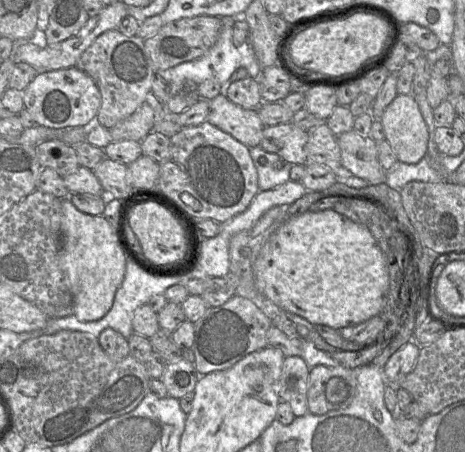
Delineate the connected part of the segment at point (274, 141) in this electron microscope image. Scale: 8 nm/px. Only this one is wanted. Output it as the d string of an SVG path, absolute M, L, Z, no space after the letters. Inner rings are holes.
M288 122L265 127L260 147L267 152L279 155L288 163L306 165L305 146L308 139L308 131Z

